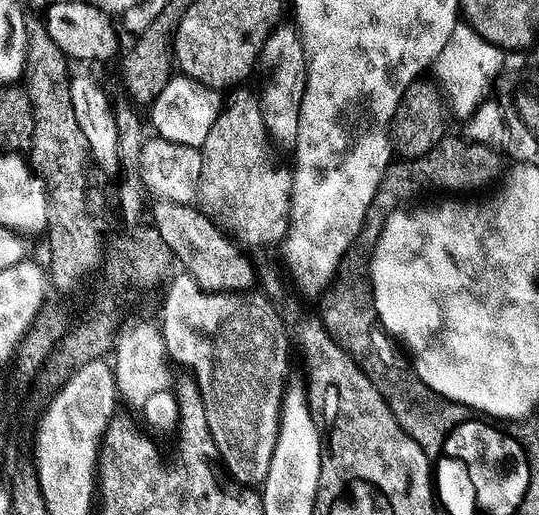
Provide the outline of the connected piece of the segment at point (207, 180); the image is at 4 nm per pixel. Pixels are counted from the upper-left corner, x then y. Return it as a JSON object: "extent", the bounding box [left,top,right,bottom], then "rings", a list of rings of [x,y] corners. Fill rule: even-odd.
{"extent":[199,97,294,247],"rings":[[[254,97],[240,98],[233,106],[231,103],[210,132],[202,153],[204,171],[200,177],[199,205],[237,239],[240,237],[245,247],[283,243],[292,226],[294,174],[276,159],[278,150],[268,134],[259,101]]]}

